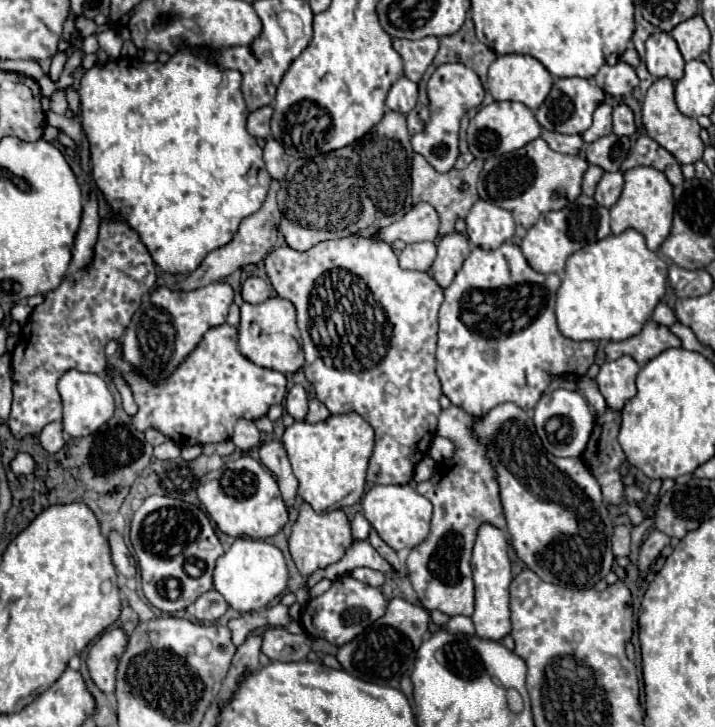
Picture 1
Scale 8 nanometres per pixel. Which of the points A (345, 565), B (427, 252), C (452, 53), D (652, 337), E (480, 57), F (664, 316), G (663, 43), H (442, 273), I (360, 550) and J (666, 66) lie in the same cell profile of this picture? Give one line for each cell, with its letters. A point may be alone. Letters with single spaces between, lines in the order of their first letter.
A I
B
C E
D
F
G J
H

